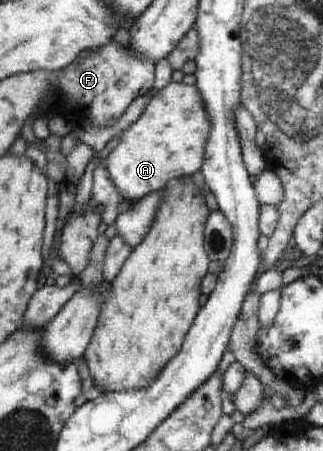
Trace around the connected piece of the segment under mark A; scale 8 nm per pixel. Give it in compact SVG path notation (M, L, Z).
M170 82L167 86L160 89L149 104L143 111L139 120L129 126L127 129L123 130L123 135L121 135L121 140L118 145L111 151L109 158L107 160L107 165L105 166L115 187L120 195L124 195L121 197L121 200L141 200L142 198L147 197L150 195L151 192L163 190L169 183L172 181L176 181L177 179L187 178L192 175L195 175L197 171L202 169L203 162L205 159L205 151L206 151L206 143L207 138L210 135L211 131L211 122L210 117L208 116L206 110L206 102L203 101L202 93L195 87L195 85L183 84L183 82Z

